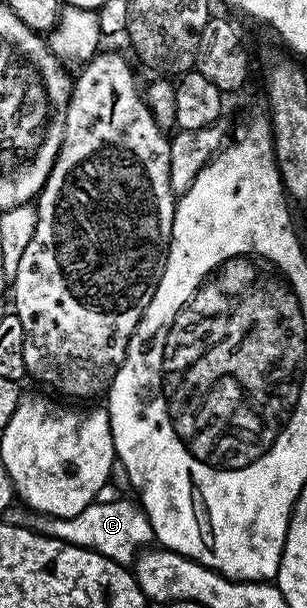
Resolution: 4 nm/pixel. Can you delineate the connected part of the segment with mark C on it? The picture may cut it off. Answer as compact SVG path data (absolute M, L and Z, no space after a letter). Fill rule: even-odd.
M97 499L88 505L78 515L58 517L51 522L51 536L65 541L67 545L77 545L83 549L94 551L106 559L116 561L127 566L133 560L137 551L153 544L154 538L150 519L135 500L132 501L104 501Z

